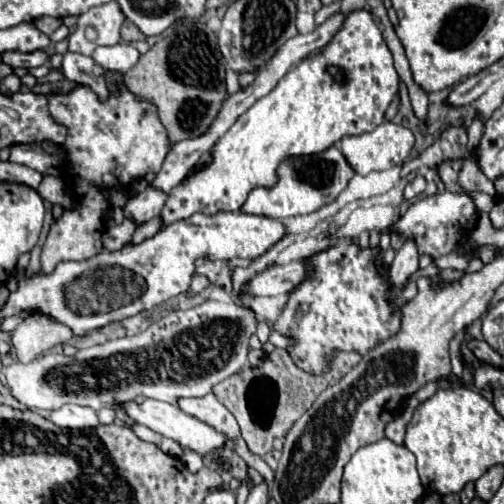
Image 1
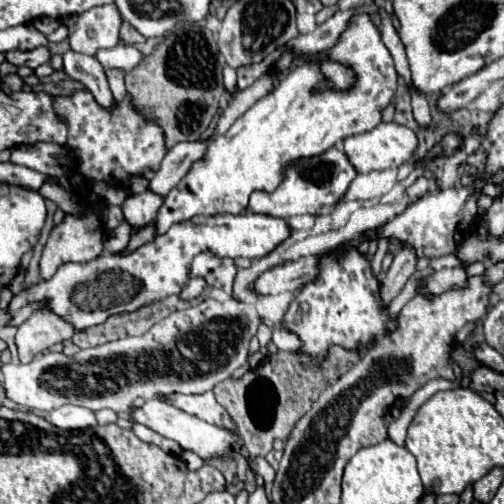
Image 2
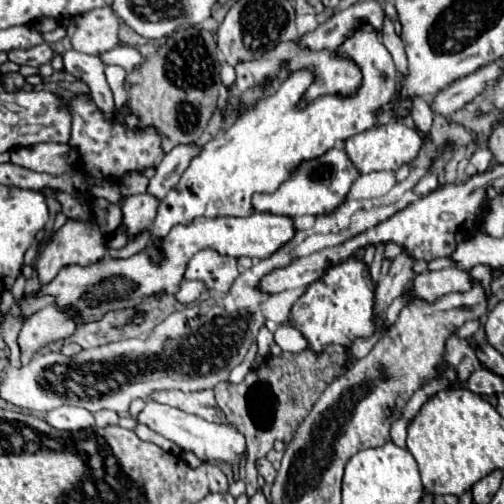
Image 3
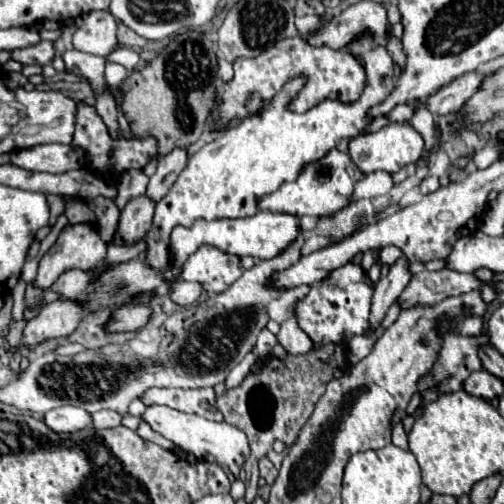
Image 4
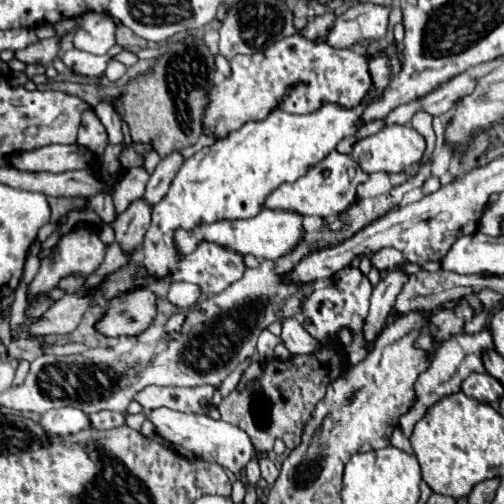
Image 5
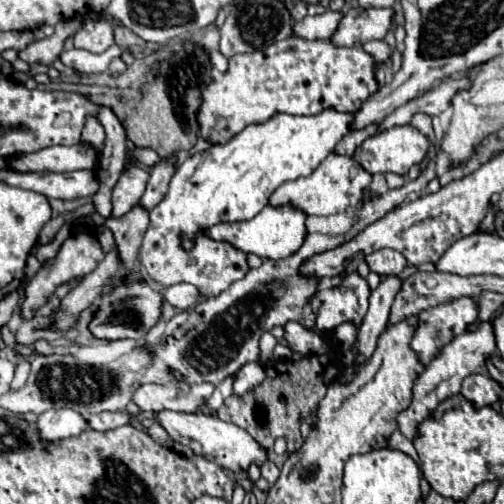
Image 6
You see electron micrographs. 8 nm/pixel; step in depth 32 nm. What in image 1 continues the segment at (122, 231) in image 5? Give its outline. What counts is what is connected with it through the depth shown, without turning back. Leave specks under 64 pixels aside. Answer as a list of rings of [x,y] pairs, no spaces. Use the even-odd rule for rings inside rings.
[[[148,186],[144,192],[128,198],[128,202],[124,206],[124,216],[134,220],[140,226],[140,224],[156,218],[160,214],[164,202],[166,202],[166,194]]]

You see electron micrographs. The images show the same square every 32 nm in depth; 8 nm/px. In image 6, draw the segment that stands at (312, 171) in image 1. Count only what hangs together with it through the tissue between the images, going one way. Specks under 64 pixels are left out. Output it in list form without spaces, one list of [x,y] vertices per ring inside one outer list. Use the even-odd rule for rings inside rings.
[[[330,154],[320,162],[320,166],[304,178],[298,178],[294,182],[284,182],[272,196],[270,204],[272,206],[282,206],[282,204],[292,204],[300,208],[306,214],[316,214],[316,216],[330,216],[336,212],[346,210],[348,206],[358,206],[368,198],[374,198],[368,194],[368,188],[372,184],[372,174],[368,174],[352,156],[338,156]]]

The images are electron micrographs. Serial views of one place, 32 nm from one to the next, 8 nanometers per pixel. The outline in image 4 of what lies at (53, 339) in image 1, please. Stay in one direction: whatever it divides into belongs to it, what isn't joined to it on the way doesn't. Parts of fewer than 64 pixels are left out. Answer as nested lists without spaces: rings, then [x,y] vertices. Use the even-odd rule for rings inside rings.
[[[56,300],[50,302],[36,318],[26,322],[22,342],[28,346],[36,346],[48,338],[60,338],[72,334],[80,320],[84,318],[84,304],[76,304],[76,300]]]

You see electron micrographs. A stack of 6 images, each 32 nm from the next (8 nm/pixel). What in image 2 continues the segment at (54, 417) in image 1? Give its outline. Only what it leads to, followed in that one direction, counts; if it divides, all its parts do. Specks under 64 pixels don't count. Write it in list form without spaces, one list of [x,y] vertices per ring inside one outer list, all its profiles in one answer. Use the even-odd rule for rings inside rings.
[[[72,404],[48,412],[46,420],[60,430],[84,430],[96,426],[96,418],[92,410],[82,406],[72,406]]]

